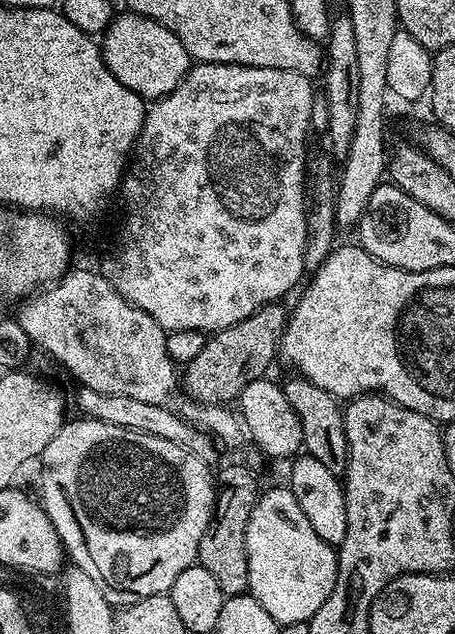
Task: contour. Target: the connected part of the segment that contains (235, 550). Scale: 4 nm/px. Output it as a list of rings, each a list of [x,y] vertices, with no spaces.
[[[227,464],[213,476],[215,489],[215,508],[211,512],[211,521],[201,538],[198,564],[209,574],[217,586],[221,586],[224,597],[242,596],[247,592],[249,582],[249,558],[245,546],[245,534],[249,526],[249,514],[259,500],[261,487],[255,476],[243,464]]]

